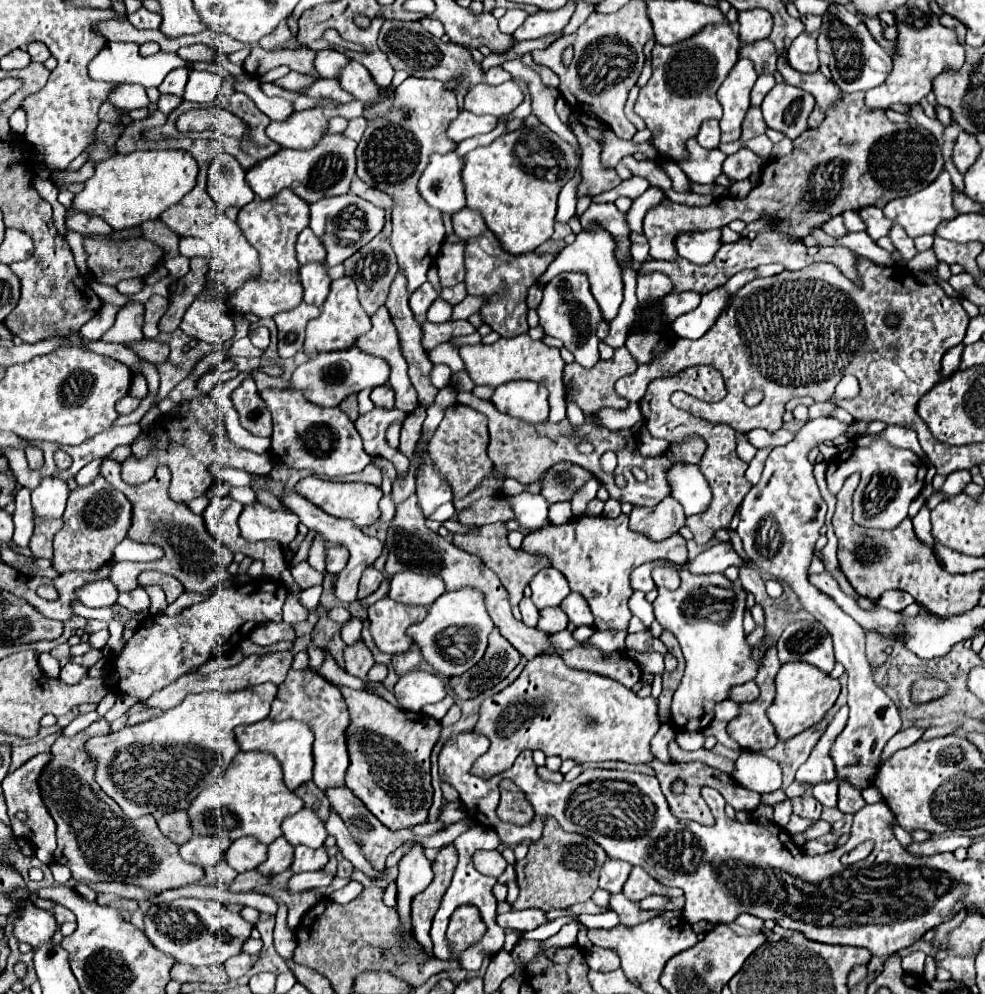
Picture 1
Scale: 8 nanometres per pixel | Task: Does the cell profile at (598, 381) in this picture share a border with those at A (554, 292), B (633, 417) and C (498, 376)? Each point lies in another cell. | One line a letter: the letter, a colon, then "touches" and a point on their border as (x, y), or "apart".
A: touches (585, 366)
B: touches (610, 407)
C: touches (563, 380)

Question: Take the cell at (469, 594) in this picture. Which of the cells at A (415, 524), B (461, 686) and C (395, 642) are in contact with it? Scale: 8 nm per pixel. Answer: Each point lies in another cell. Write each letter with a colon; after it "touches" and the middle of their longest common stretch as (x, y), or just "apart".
A: touches (483, 599)
B: touches (479, 660)
C: touches (413, 624)

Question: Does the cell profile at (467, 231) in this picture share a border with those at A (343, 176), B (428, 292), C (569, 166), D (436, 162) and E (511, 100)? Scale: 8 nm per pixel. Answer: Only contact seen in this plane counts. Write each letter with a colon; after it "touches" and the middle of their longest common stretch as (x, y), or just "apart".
A: apart
B: apart
C: touches (480, 214)
D: touches (458, 210)
E: apart

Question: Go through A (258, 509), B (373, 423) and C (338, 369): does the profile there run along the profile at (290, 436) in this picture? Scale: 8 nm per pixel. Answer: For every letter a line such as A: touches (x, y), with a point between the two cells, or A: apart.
A: apart
B: touches (361, 440)
C: touches (309, 400)

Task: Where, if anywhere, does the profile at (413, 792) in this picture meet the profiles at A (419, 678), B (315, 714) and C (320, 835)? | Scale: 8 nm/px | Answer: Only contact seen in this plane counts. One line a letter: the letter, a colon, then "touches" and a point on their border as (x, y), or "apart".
A: touches (409, 710)
B: touches (345, 733)
C: apart

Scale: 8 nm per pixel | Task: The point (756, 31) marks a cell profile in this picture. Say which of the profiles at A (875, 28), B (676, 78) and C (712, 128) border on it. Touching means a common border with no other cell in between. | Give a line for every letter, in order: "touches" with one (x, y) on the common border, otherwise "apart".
A: apart
B: touches (737, 33)
C: apart

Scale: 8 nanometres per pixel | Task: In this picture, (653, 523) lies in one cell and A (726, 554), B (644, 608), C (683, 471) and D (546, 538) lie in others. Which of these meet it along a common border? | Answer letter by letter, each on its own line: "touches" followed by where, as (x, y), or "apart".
A: apart
B: apart
C: touches (680, 504)
D: touches (644, 534)

